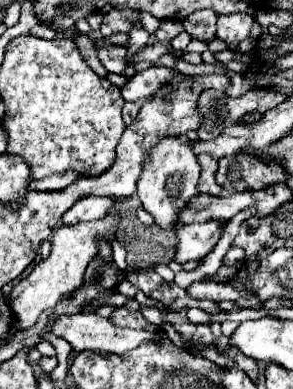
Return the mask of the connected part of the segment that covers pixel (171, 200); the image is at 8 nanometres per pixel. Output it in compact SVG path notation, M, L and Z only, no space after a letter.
M188 136L162 138L146 152L146 158L142 162L142 172L136 182L136 194L142 202L142 208L152 214L154 222L164 230L172 230L178 220L178 210L182 210L182 206L186 206L186 202L196 194L200 164L190 148L192 146Z

